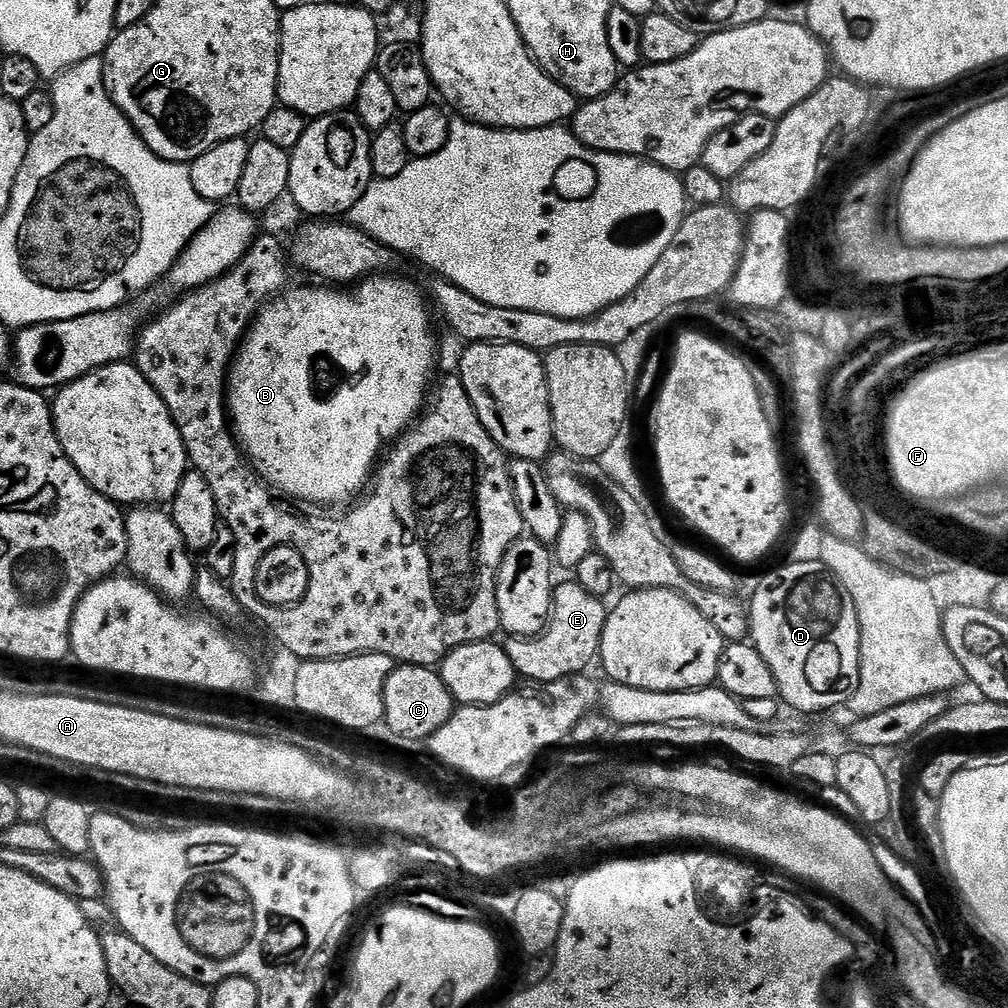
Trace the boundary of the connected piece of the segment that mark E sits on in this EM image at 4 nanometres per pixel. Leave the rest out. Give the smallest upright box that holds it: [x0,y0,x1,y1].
[504,579,609,685]

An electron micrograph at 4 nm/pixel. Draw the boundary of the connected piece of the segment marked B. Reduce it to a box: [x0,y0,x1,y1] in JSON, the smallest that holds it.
[226,274,436,505]

